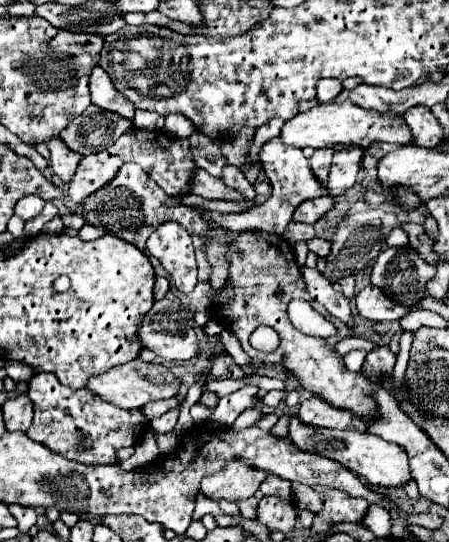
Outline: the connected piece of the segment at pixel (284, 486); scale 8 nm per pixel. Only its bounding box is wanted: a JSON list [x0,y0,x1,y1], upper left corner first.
[260,475,290,499]

